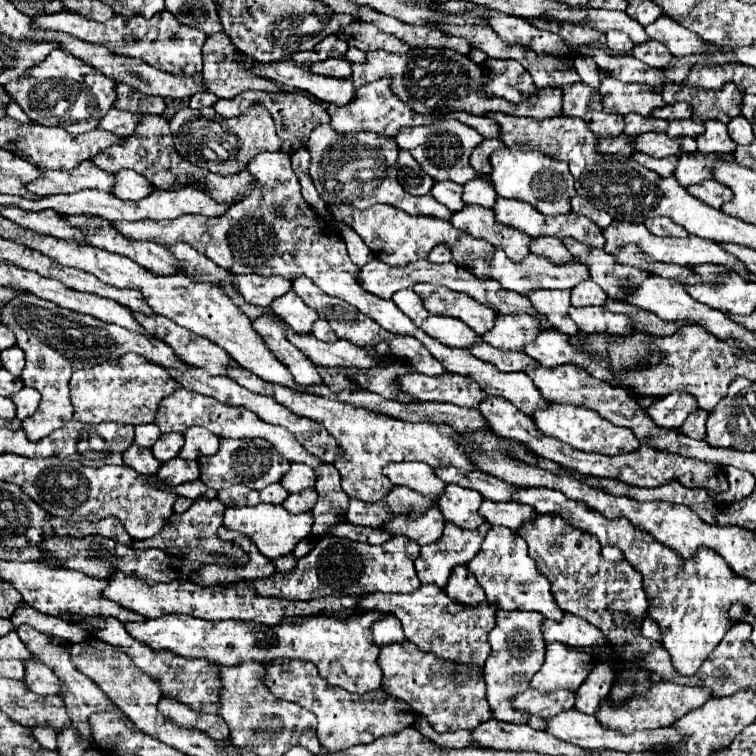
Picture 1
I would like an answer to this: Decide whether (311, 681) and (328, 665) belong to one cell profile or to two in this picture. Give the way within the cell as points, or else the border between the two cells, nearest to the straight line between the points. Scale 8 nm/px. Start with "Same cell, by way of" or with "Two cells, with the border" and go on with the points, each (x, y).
Two cells, with the border (264, 664), (276, 659), (306, 660), (317, 666), (321, 678), (324, 678), (333, 686), (347, 690), (351, 694), (362, 696), (373, 690), (380, 689)

